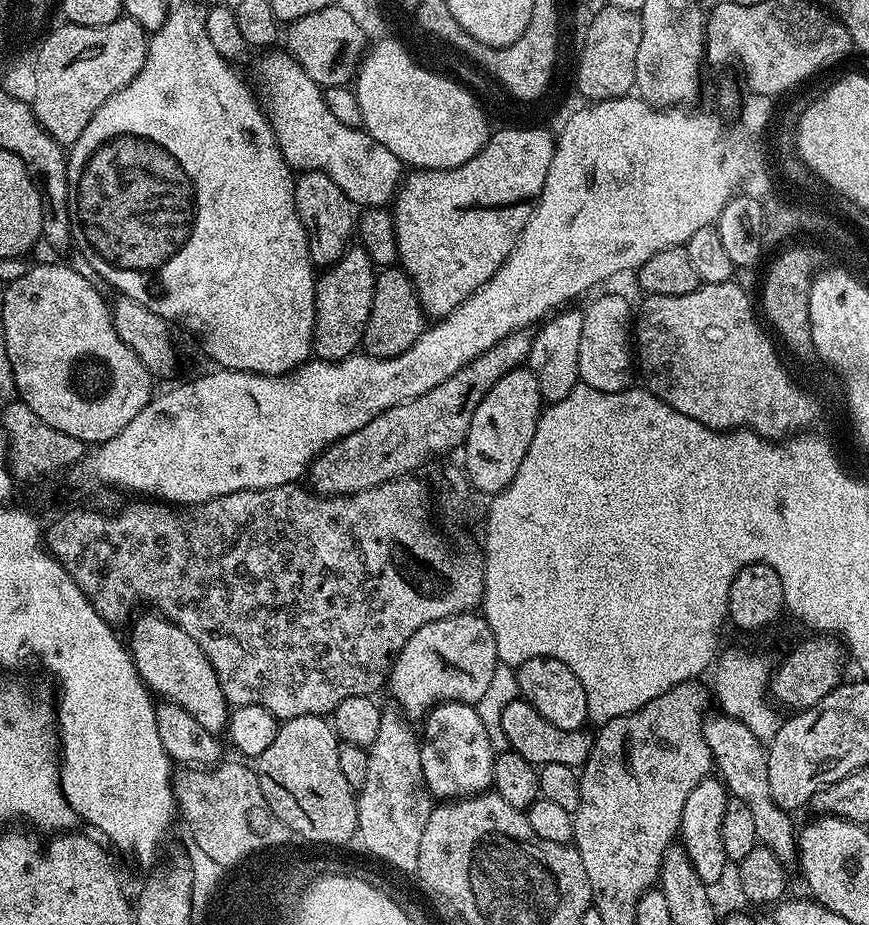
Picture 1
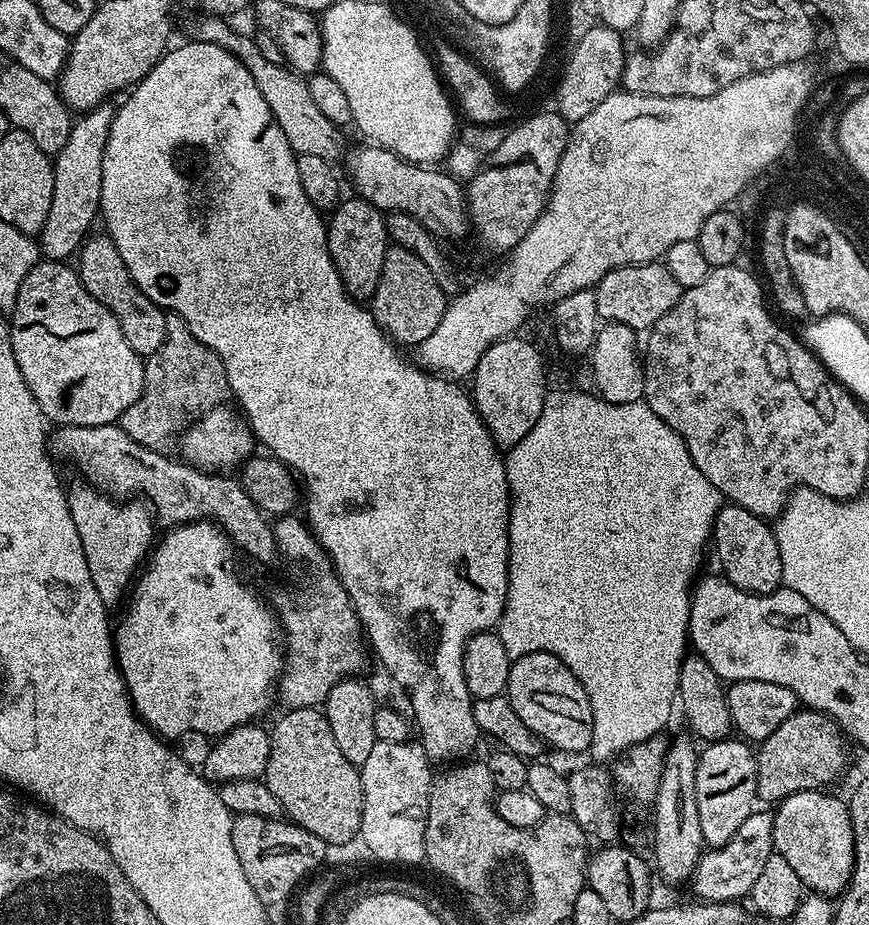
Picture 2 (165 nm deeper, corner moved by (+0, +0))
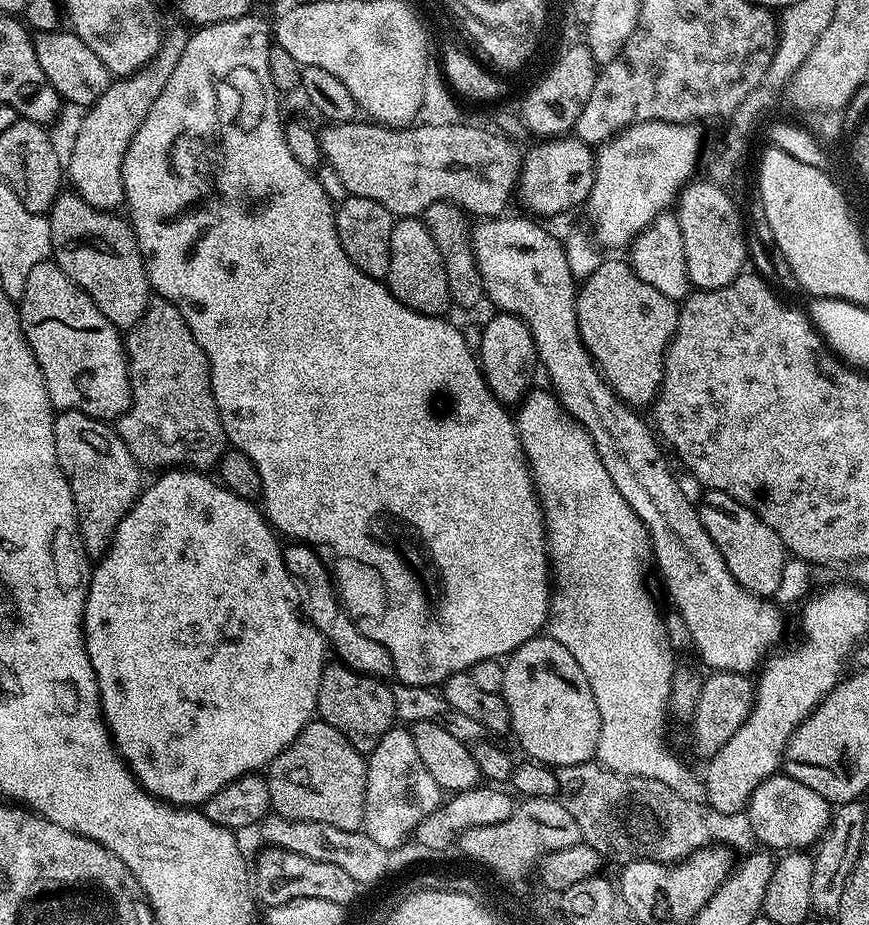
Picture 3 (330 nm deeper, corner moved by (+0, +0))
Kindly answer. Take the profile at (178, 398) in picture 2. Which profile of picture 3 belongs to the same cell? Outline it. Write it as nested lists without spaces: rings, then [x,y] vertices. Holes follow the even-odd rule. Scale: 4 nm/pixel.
[[[163,298],[153,299],[140,321],[127,329],[124,351],[128,353],[132,405],[116,429],[137,464],[155,470],[167,466],[213,469],[227,449],[227,436],[214,402],[208,359],[178,306]]]

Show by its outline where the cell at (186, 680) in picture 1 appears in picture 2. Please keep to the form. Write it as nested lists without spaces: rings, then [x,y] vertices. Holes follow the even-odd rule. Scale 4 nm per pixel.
[[[87,482],[79,483],[69,483],[66,488],[74,530],[78,530],[78,538],[82,538],[86,566],[90,566],[90,578],[94,582],[94,590],[98,590],[98,598],[102,598],[105,606],[113,606],[120,599],[125,599],[134,577],[141,571],[153,547],[154,516],[147,503],[121,502]]]

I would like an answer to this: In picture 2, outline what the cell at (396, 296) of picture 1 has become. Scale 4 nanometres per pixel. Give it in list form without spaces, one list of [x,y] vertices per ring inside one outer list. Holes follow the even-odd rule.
[[[389,246],[382,262],[382,278],[378,278],[378,290],[374,290],[370,301],[371,314],[389,340],[400,346],[420,345],[423,340],[430,338],[430,334],[434,334],[449,303],[449,297],[445,296],[442,286],[438,286],[434,274],[430,274],[426,262],[422,262],[418,254]]]

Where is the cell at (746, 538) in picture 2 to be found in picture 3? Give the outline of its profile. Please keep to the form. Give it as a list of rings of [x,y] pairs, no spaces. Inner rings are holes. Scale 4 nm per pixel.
[[[708,490],[703,494],[704,501],[699,501],[698,504],[700,521],[706,526],[714,546],[718,546],[726,566],[730,566],[730,574],[734,574],[738,583],[754,595],[775,597],[781,585],[786,561],[786,549],[778,534],[774,534],[774,530],[766,526],[766,522],[757,512],[738,502],[729,492]]]

